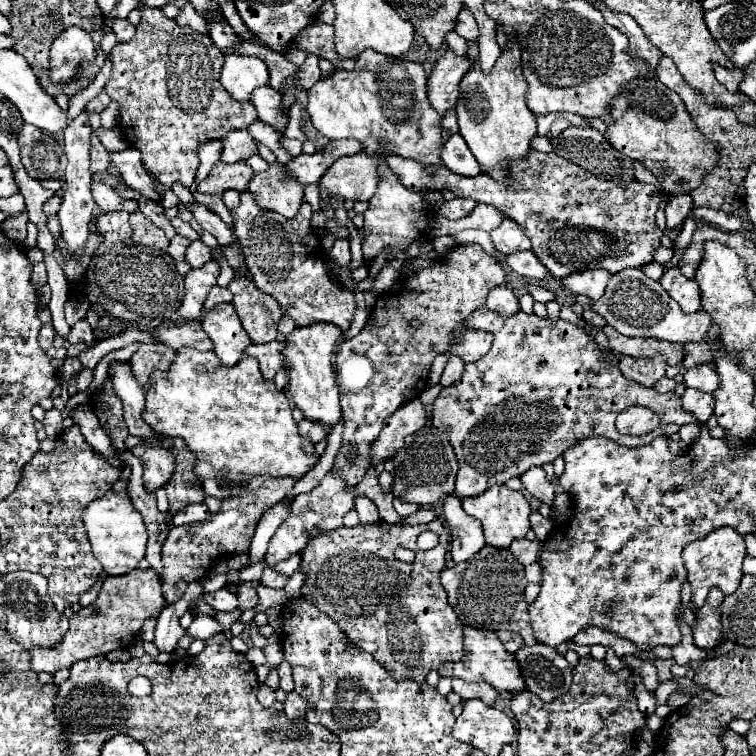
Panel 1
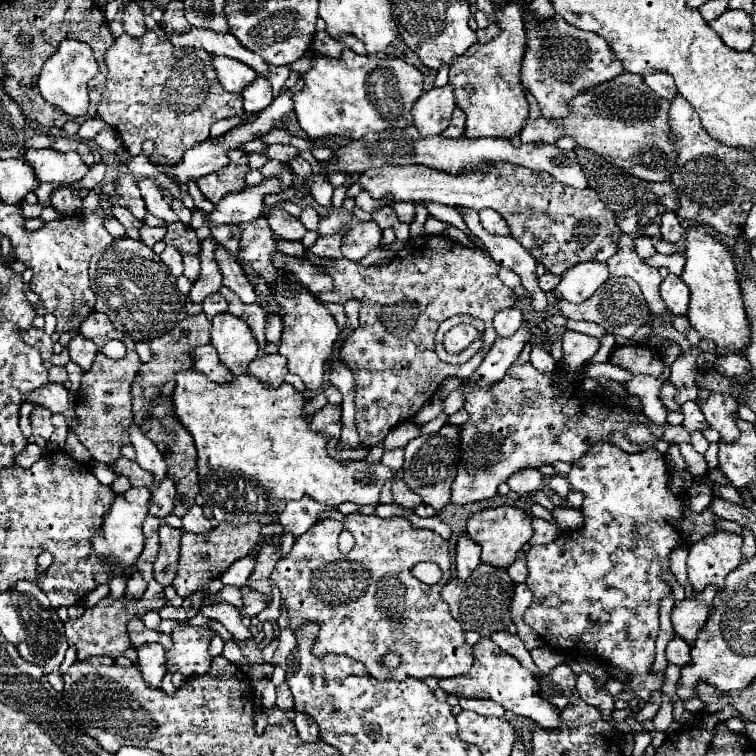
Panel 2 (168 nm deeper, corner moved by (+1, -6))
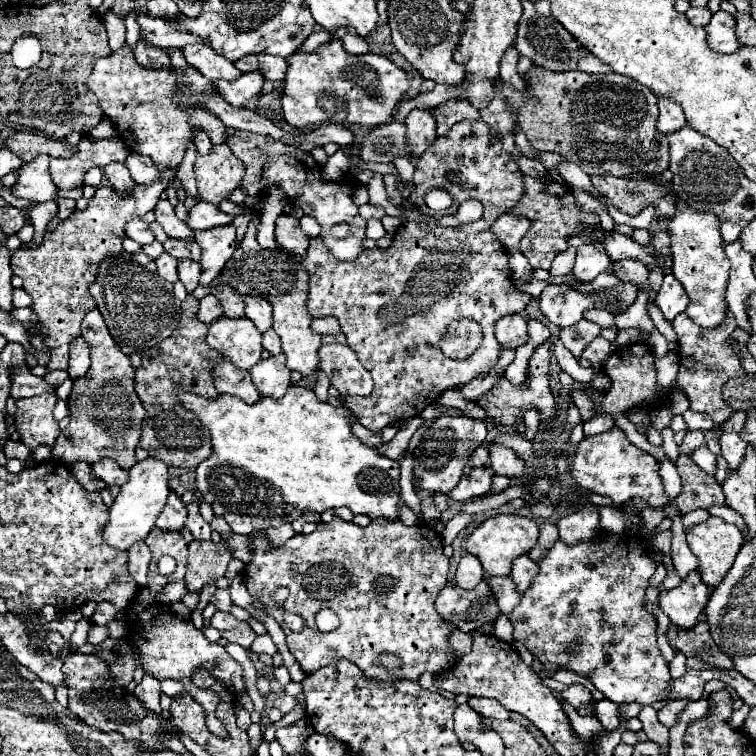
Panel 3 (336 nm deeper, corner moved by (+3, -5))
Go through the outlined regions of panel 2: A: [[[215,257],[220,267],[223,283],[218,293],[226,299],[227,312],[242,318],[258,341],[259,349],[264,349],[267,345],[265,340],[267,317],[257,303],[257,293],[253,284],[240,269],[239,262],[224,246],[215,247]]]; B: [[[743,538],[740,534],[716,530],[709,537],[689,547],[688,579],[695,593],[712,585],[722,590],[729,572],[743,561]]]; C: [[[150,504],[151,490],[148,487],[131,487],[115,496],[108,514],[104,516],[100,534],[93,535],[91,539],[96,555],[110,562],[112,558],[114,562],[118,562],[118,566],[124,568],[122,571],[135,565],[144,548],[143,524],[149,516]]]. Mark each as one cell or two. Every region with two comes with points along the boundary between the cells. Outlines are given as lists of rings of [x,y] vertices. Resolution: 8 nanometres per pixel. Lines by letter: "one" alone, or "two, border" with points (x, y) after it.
A: two, border (223, 285), (233, 291), (241, 301), (256, 303)
B: one
C: one

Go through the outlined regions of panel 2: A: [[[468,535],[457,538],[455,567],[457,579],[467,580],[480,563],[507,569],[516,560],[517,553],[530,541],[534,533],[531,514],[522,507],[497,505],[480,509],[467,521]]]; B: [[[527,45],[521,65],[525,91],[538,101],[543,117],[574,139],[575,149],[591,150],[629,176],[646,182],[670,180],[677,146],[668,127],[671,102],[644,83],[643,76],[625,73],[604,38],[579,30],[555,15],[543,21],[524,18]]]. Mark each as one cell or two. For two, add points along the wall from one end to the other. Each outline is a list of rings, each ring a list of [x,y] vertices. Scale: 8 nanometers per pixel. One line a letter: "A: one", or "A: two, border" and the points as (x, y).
A: two, border (468, 535), (480, 548), (481, 562)
B: two, border (624, 73), (576, 94), (568, 102), (570, 111), (565, 116), (548, 118)

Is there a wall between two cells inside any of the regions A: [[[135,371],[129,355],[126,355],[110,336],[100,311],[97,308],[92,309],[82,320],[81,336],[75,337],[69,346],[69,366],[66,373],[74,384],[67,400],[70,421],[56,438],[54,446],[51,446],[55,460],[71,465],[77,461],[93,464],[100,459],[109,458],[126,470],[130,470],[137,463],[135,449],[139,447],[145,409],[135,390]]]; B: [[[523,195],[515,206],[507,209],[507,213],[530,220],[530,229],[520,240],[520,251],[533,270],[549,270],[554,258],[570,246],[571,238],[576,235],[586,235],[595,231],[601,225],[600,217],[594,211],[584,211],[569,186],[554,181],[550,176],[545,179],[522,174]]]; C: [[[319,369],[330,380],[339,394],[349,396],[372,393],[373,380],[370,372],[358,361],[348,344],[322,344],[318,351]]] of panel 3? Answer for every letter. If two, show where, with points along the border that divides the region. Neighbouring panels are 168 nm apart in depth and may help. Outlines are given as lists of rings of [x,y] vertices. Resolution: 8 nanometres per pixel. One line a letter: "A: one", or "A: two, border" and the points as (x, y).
A: two, border (81, 335), (89, 346), (90, 363), (87, 370), (73, 380)
B: one
C: one

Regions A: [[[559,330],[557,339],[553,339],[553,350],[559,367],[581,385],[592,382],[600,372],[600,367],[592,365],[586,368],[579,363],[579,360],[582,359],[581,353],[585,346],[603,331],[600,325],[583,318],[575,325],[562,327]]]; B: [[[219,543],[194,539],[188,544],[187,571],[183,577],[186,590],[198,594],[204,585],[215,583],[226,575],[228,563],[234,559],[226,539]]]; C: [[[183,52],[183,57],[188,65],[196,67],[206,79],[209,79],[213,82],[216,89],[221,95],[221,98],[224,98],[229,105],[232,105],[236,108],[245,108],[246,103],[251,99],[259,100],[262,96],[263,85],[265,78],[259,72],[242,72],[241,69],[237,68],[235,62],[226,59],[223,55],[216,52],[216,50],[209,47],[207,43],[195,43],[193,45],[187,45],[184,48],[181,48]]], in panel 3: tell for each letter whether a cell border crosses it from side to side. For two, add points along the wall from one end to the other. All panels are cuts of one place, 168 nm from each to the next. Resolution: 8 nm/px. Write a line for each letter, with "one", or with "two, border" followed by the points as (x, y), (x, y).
A: two, border (557, 339), (568, 350), (579, 359)
B: one
C: two, border (243, 72), (234, 80), (220, 79), (213, 82)

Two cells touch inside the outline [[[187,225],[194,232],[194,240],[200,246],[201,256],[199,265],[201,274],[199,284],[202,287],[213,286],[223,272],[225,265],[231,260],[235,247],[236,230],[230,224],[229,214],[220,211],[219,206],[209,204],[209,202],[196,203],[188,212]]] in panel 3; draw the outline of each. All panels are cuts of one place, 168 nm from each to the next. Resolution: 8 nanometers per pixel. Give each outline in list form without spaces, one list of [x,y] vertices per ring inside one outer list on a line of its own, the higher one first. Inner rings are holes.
[[[202,200],[191,208],[187,218],[187,225],[192,230],[223,227],[228,225],[231,219],[229,214],[220,211],[219,206]]]
[[[232,224],[207,230],[193,230],[194,240],[200,246],[199,265],[202,287],[213,286],[231,260],[235,247],[236,230]]]

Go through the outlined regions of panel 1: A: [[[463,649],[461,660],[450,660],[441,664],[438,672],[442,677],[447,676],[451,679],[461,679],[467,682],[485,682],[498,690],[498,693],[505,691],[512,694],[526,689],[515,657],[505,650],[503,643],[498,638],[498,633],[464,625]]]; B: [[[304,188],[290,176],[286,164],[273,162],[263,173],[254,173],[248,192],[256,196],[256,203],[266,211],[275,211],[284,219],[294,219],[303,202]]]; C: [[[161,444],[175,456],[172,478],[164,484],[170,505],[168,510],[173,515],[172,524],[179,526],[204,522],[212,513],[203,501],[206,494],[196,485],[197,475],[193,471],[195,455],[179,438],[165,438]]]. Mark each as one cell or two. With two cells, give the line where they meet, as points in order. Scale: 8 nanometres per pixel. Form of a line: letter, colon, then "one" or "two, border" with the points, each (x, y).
A: one
B: one
C: two, border (202, 501), (188, 503), (172, 513)

